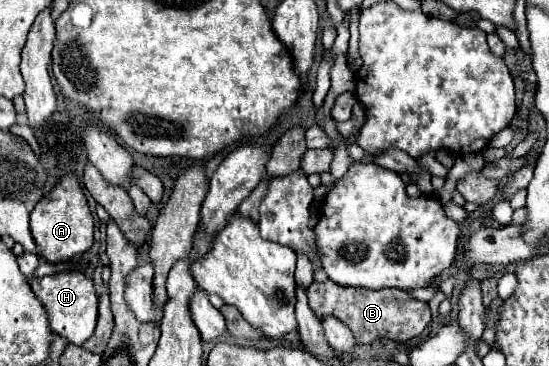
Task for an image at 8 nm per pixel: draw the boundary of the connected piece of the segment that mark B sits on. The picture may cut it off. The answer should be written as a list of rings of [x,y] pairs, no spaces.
[[[313,281],[307,289],[311,309],[317,315],[335,315],[341,319],[355,335],[357,343],[371,343],[377,337],[389,337],[389,339],[399,339],[407,341],[417,337],[427,323],[431,321],[431,311],[429,305],[423,301],[417,301],[409,297],[407,291],[401,289],[357,289],[357,287],[339,287],[333,281]]]

